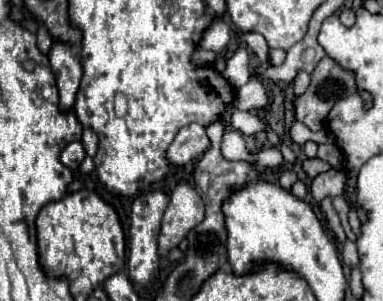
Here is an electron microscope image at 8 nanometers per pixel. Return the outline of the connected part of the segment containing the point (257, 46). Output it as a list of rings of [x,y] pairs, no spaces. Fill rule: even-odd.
[[[248,32],[248,34],[244,34],[244,40],[256,52],[256,56],[258,56],[260,62],[268,62],[268,44],[266,44],[266,40],[260,34]]]

